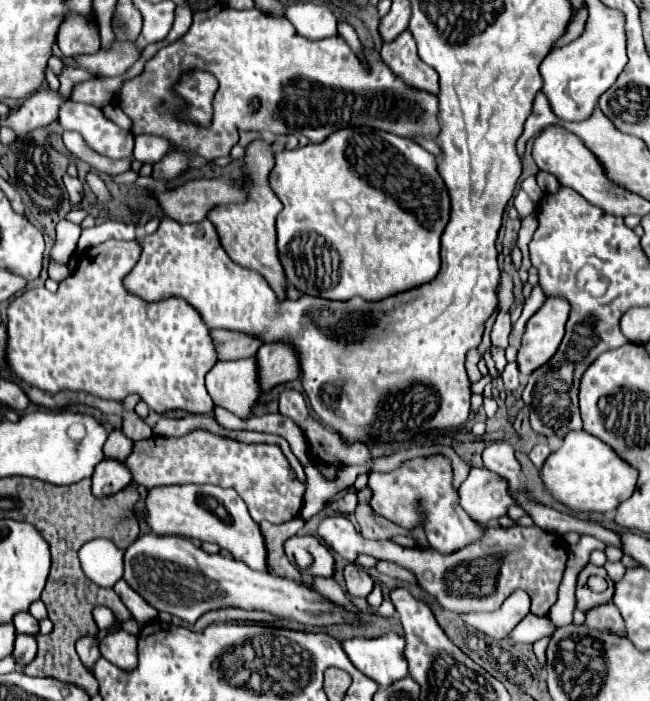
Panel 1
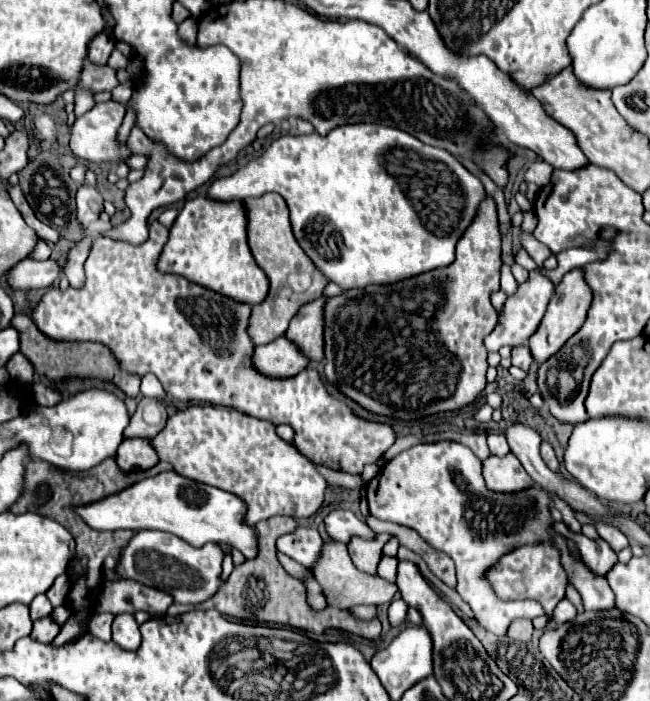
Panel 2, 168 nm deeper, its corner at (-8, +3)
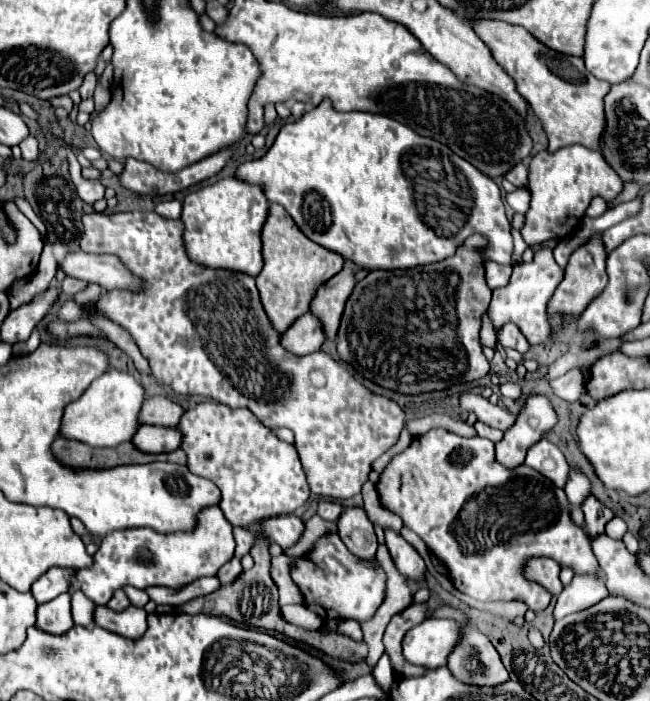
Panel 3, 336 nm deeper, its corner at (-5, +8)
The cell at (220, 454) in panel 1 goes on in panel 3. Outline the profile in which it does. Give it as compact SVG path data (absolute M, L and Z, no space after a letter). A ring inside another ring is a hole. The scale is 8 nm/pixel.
M205 401L185 411L175 429L183 437L181 449L187 455L187 469L221 489L219 507L233 527L249 527L267 517L289 515L307 503L311 491L295 447L279 441L249 409L229 409Z

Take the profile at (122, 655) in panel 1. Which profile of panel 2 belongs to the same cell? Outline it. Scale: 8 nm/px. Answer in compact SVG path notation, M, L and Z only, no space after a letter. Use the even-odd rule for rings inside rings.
M118 614L112 624L112 640L124 650L136 650L142 642L138 622L132 614Z

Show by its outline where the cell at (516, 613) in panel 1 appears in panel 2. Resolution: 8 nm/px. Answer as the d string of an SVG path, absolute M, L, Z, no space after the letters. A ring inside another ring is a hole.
M440 440L416 444L390 460L366 486L370 514L374 518L408 526L416 530L432 548L446 552L458 572L458 594L476 614L476 620L490 632L502 636L516 618L536 618L544 610L536 600L506 602L500 600L486 580L488 568L510 550L550 540L562 556L562 566L570 584L580 592L584 610L606 610L614 606L614 594L606 578L594 574L582 558L574 558L566 538L554 532L550 516L550 496L542 486L530 486L518 492L492 492L484 484L482 460L464 444Z

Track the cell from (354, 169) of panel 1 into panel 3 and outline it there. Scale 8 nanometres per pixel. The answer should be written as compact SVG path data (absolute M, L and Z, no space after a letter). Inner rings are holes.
M323 101L319 107L307 111L299 121L283 125L273 147L261 159L239 165L235 177L251 185L261 185L265 197L283 205L305 237L341 255L345 261L353 261L359 269L411 269L437 263L451 257L473 233L481 233L489 239L485 255L491 261L503 265L511 263L511 225L495 181L475 169L469 161L451 153L445 145L419 137L407 125L383 115L337 113L329 101Z

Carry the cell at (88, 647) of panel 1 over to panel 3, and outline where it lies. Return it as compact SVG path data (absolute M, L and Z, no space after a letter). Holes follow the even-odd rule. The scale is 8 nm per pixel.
M123 591L121 593L113 593L113 597L107 603L107 607L113 609L113 611L123 611L127 605L129 605L129 599L127 599L127 595Z

